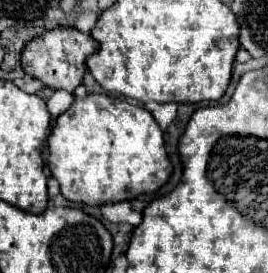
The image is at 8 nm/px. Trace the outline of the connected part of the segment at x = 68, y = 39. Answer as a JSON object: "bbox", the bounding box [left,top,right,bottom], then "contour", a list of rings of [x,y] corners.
{"bbox":[21,26,99,92],"contour":[[[57,26],[49,32],[45,32],[43,36],[33,38],[25,46],[25,50],[21,54],[21,66],[29,76],[41,80],[51,90],[63,88],[67,92],[73,92],[83,82],[83,74],[87,72],[85,62],[93,52],[97,52],[97,48],[99,48],[97,42],[89,34],[83,34],[71,26]]]}

